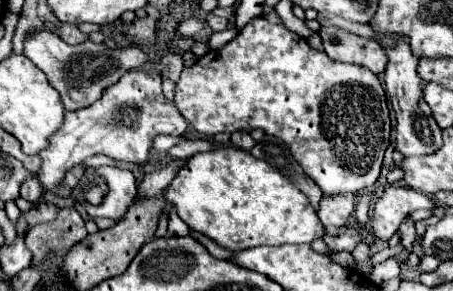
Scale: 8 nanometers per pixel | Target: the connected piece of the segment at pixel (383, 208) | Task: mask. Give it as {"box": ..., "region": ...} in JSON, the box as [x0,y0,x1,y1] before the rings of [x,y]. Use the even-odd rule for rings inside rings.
{"box":[374,186,434,240],"region":[[[388,186],[382,198],[374,204],[374,236],[380,240],[390,240],[390,236],[398,230],[400,222],[418,208],[434,208],[432,198],[408,186]]]}

